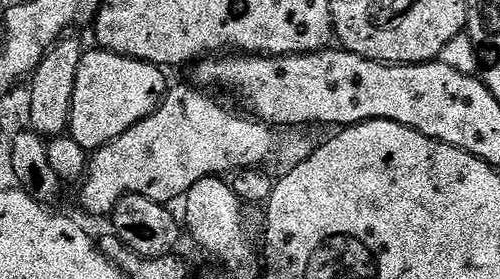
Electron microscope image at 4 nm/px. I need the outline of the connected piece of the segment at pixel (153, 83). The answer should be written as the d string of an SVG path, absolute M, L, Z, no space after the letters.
M100 47L82 52L79 63L79 75L75 75L75 95L71 99L71 115L69 116L68 136L79 143L86 151L96 151L103 148L108 141L113 141L119 135L123 135L135 123L147 119L165 98L167 84L162 66L152 65L146 61L140 61L134 57L121 57L118 53L109 53Z

